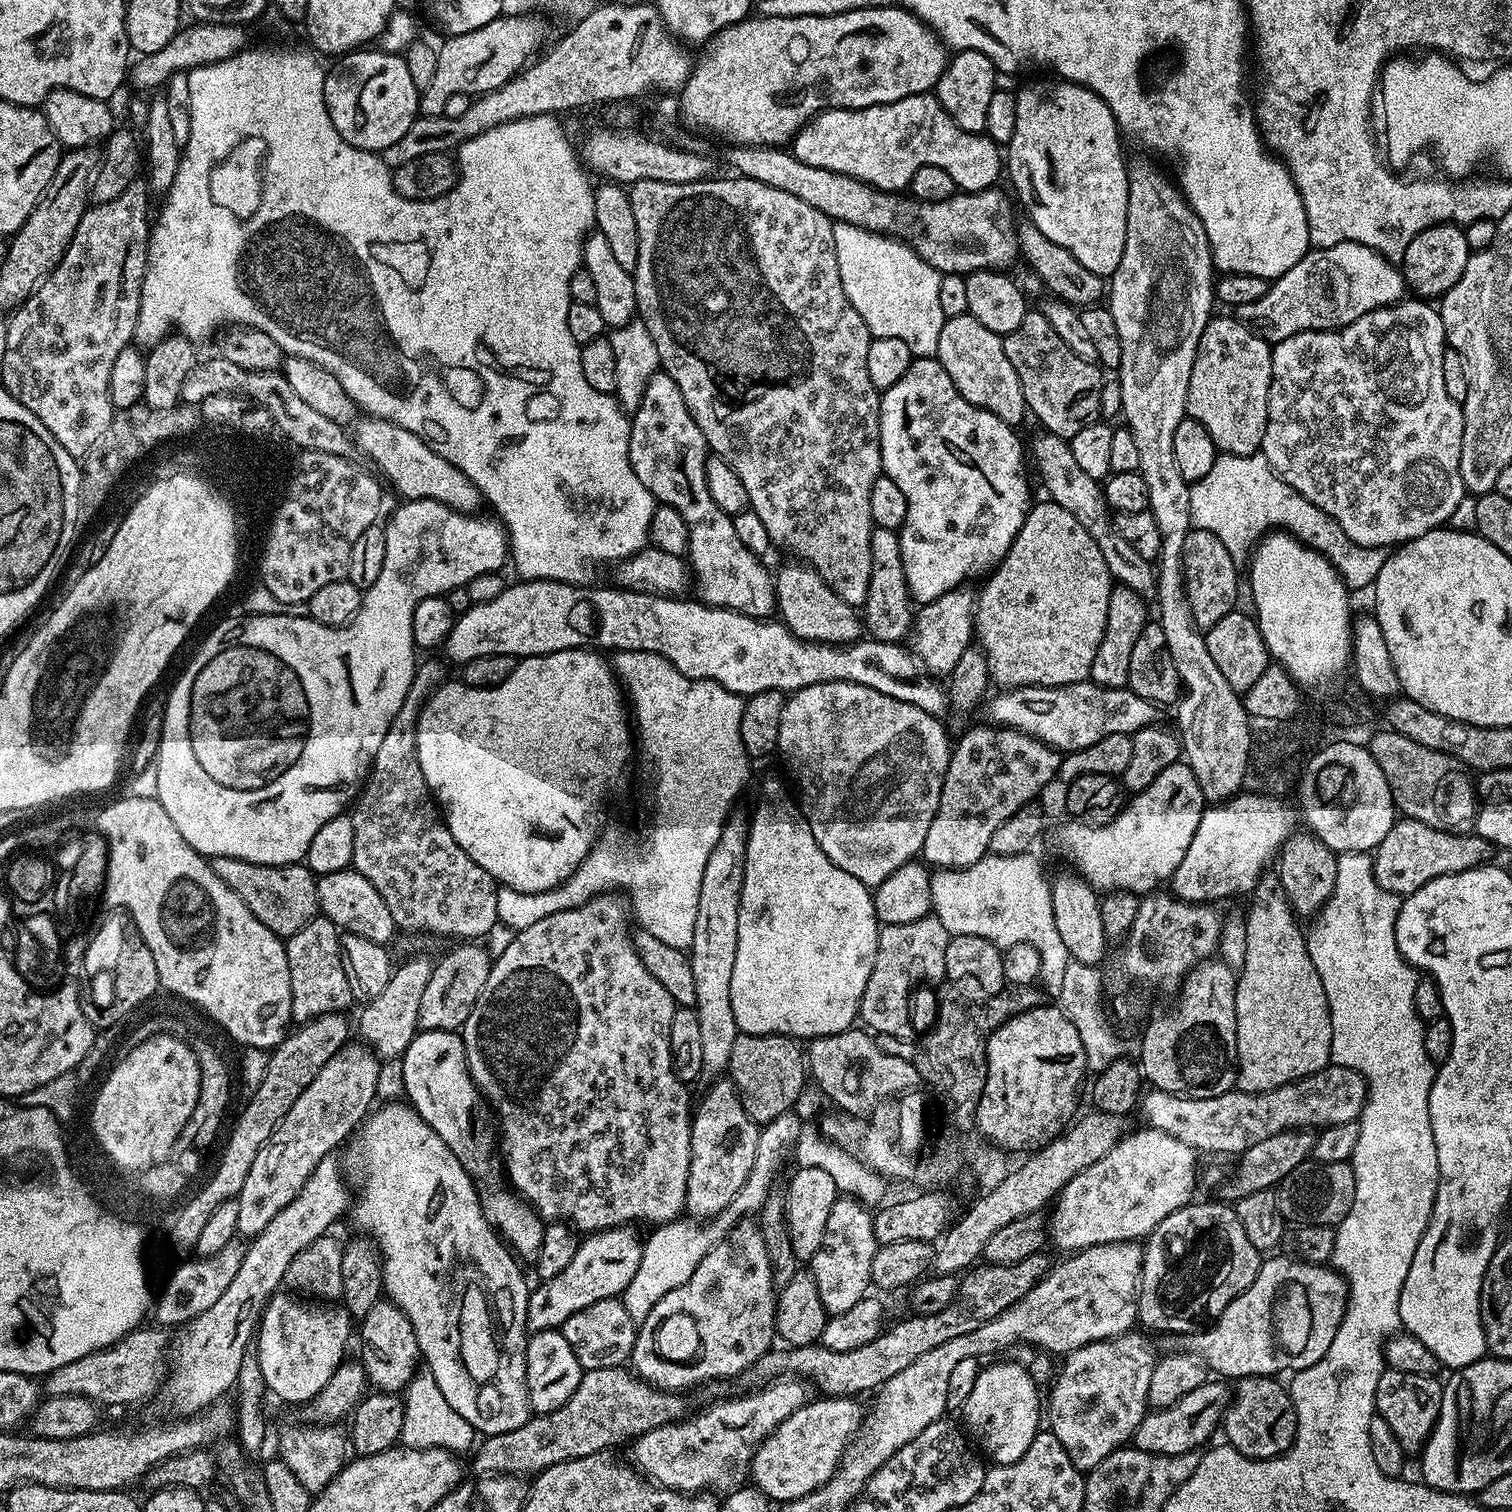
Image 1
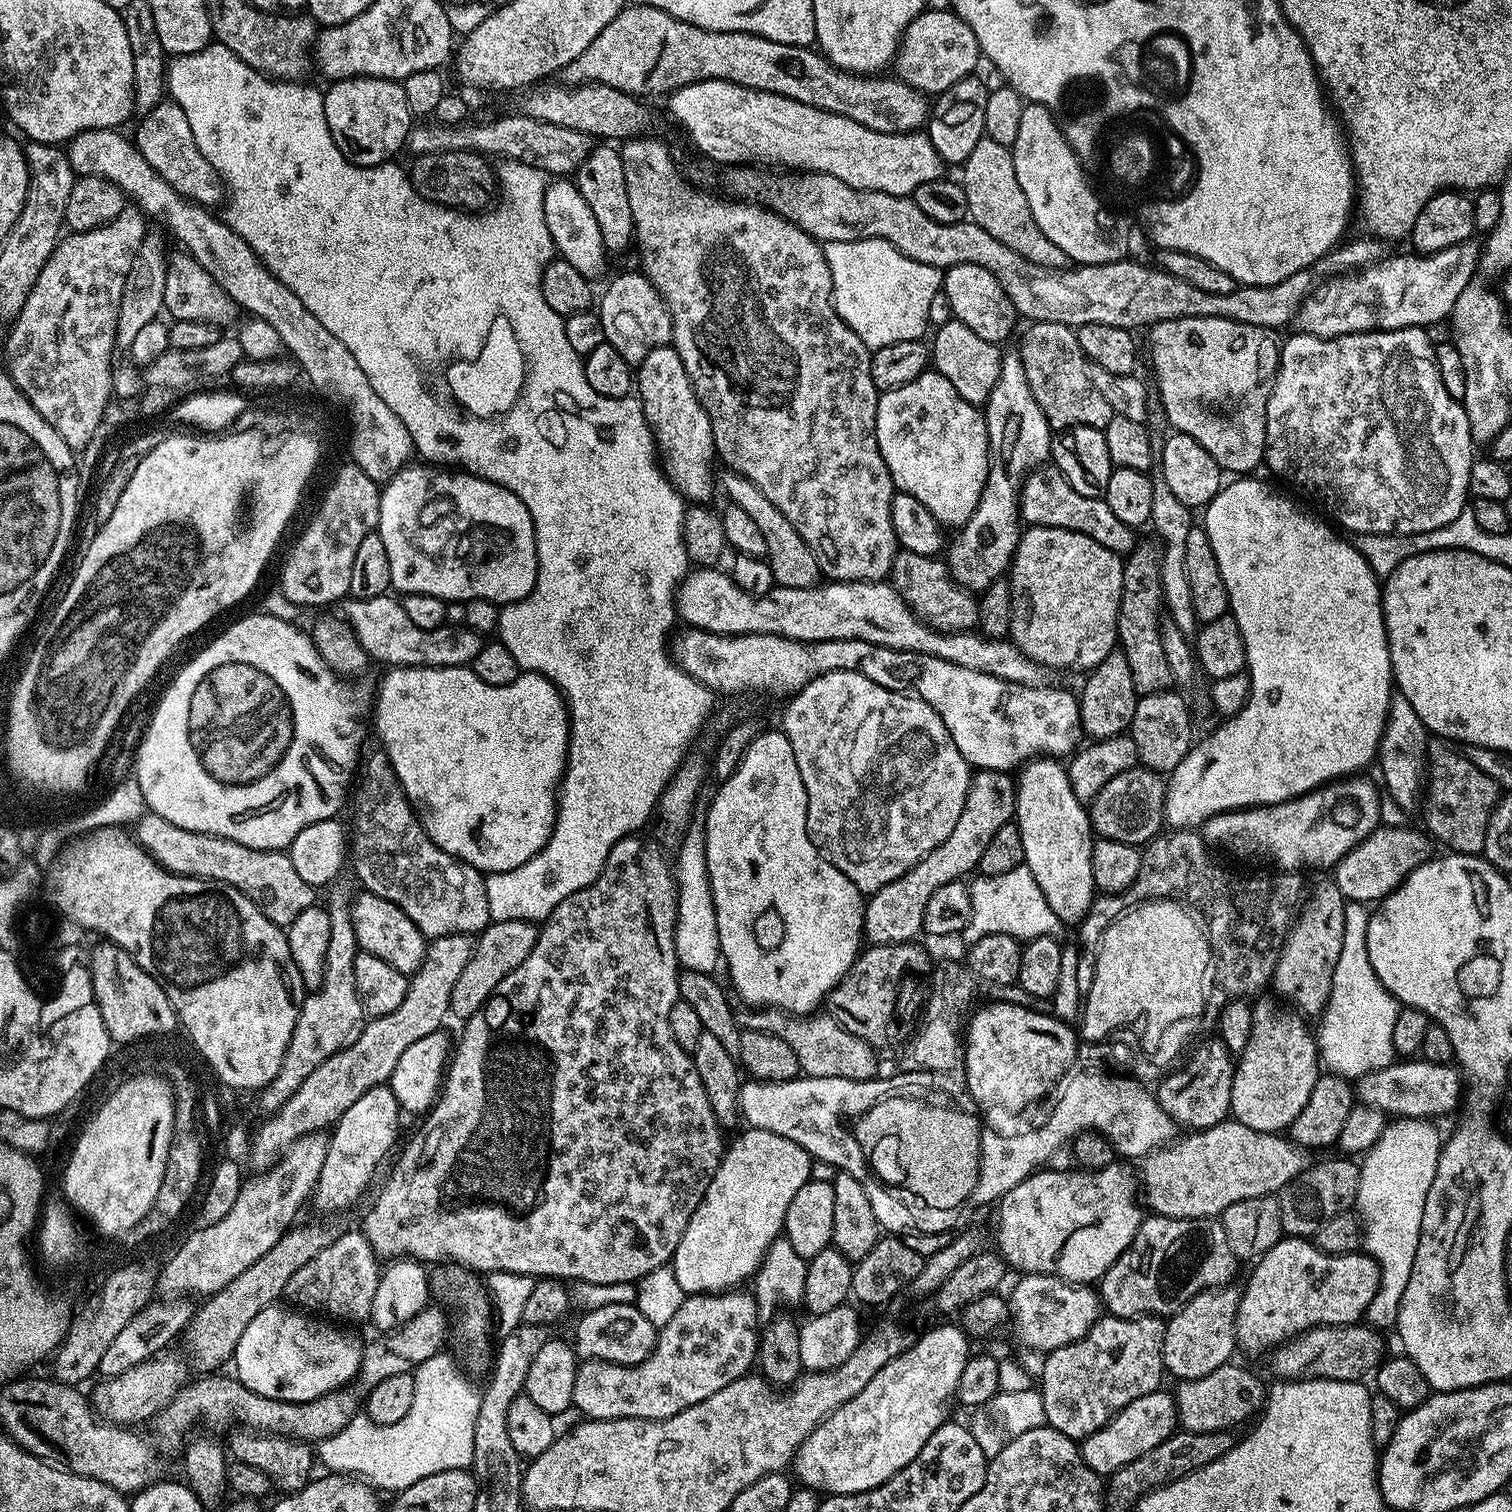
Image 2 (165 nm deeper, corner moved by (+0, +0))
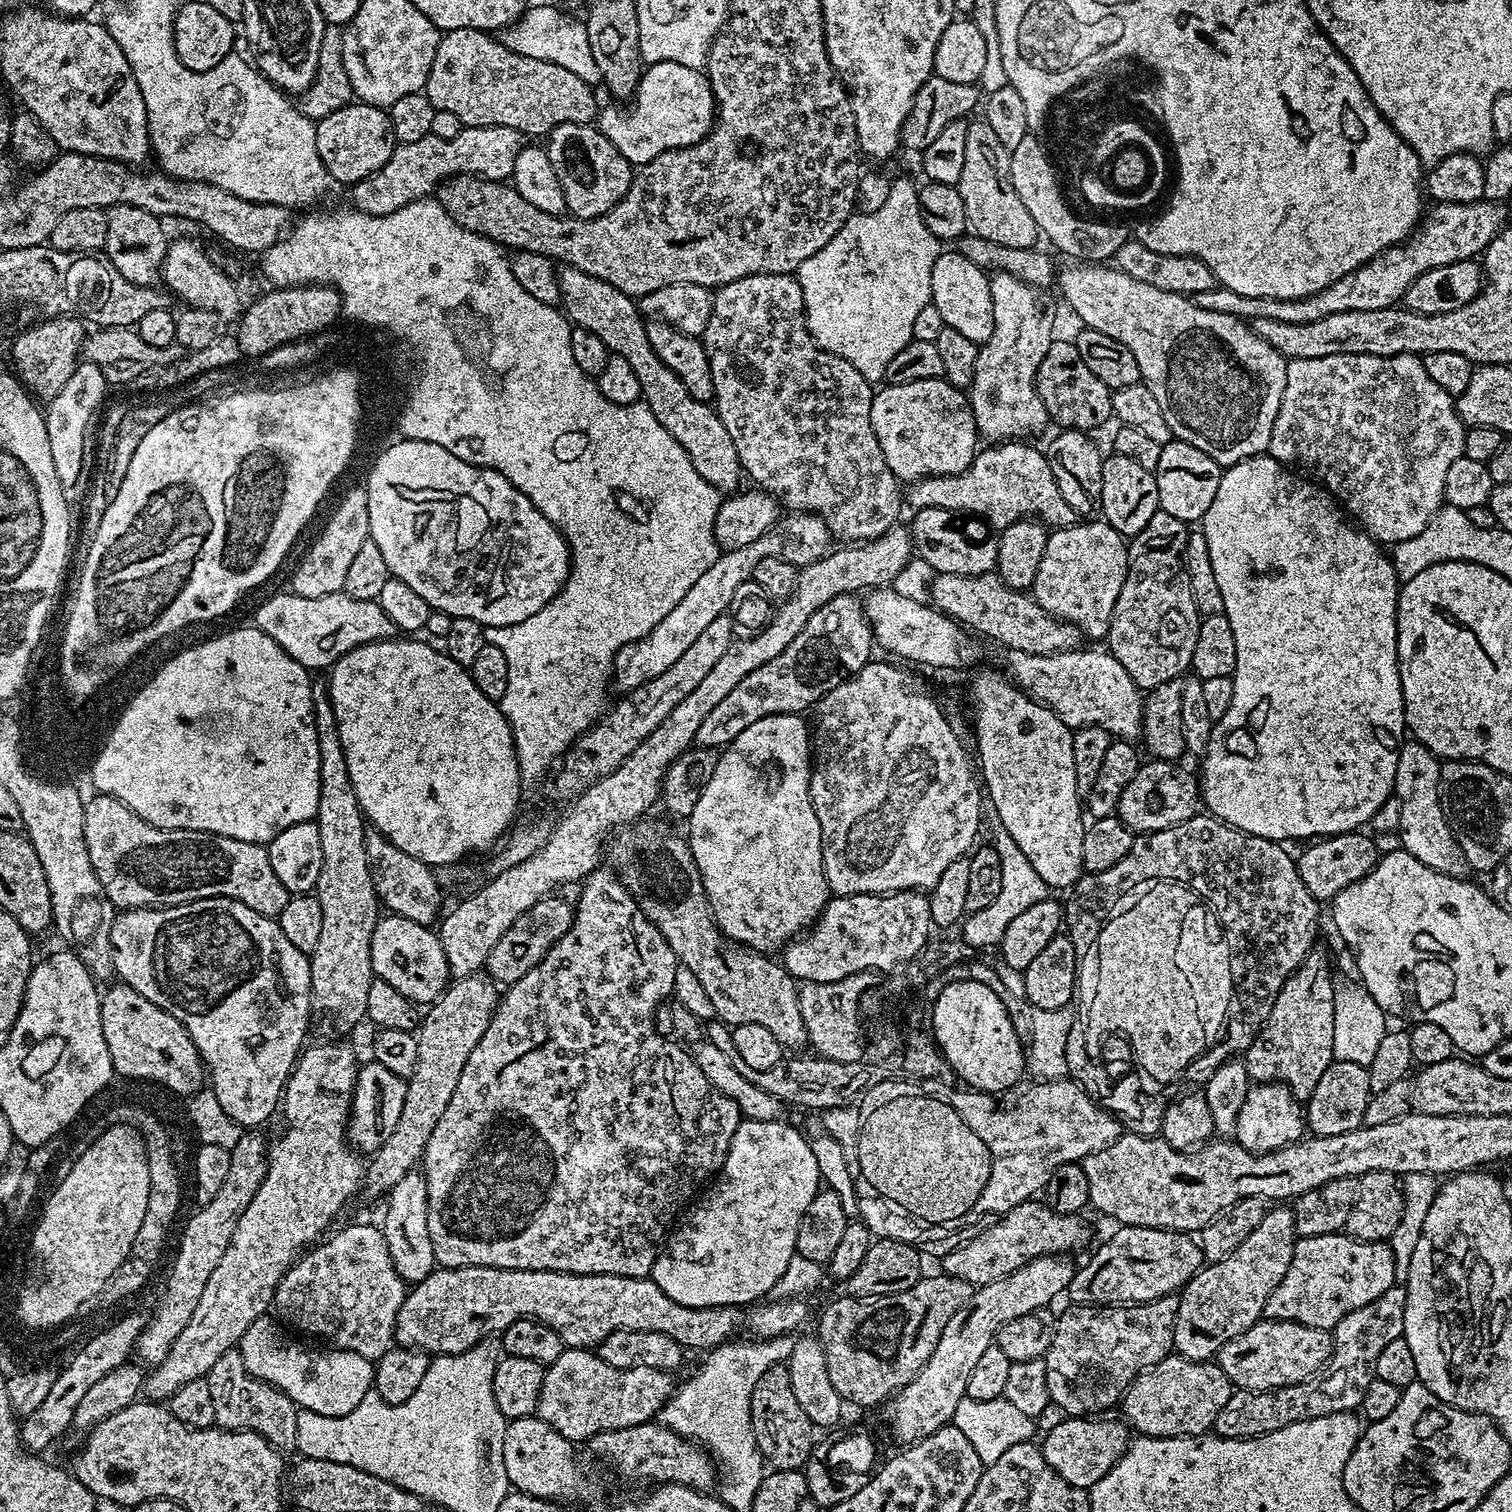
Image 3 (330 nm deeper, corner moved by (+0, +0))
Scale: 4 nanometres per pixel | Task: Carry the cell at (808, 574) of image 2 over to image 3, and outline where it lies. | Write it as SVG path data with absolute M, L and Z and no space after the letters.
M561 267L558 275L562 308L569 321L575 327L590 330L590 334L598 334L598 338L602 338L602 342L606 342L609 353L626 358L626 362L630 362L634 375L638 378L640 400L651 410L654 418L658 418L658 422L662 422L666 434L670 434L674 438L674 442L678 442L678 446L682 446L682 450L686 450L694 470L698 470L698 474L702 478L706 478L706 482L717 488L721 494L735 493L741 487L740 480L745 479L745 474L744 467L740 465L738 450L734 450L734 442L730 439L730 433L726 431L726 426L722 426L722 418L717 414L715 407L711 403L694 398L694 394L690 394L690 390L686 390L686 386L682 386L682 378L678 378L678 374L674 374L674 370L670 370L670 366L666 366L666 362L662 362L662 358L658 358L658 354L654 354L654 346L650 346L650 338L646 338L646 320L637 301L633 297L627 296L622 290L610 286L610 282L602 282L602 278L594 278L594 274L586 274L577 268Z

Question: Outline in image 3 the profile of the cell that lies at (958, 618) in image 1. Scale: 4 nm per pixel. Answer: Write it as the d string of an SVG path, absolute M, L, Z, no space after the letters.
M997 272L990 279L990 298L994 301L994 334L979 345L976 373L970 389L970 407L976 431L983 439L984 436L988 439L985 441L1020 442L1049 427L1048 411L1042 398L1038 398L1036 371L1038 366L1042 366L1042 358L1046 358L1046 350L1050 350L1054 339L1052 327L1056 324L1056 304L1050 293L1014 278L1014 274Z

